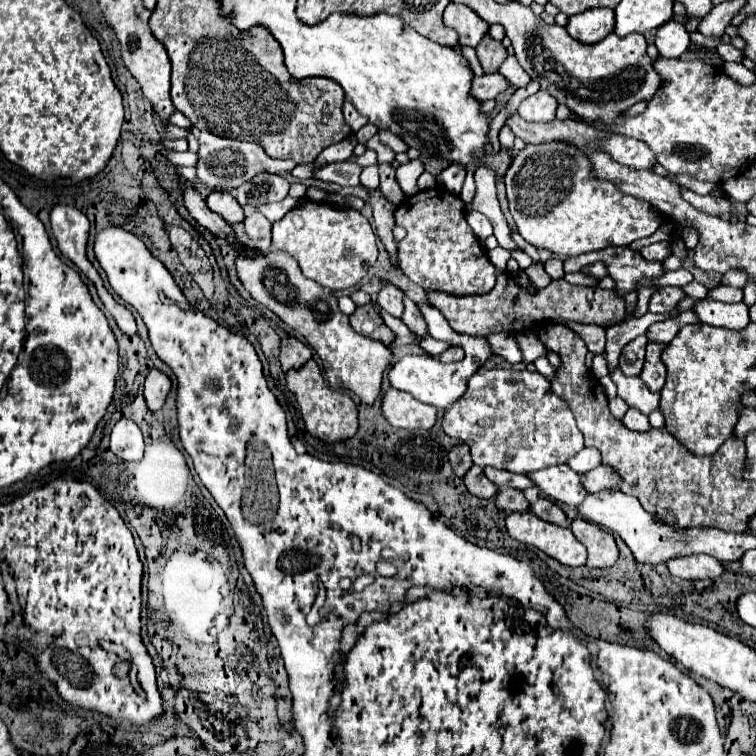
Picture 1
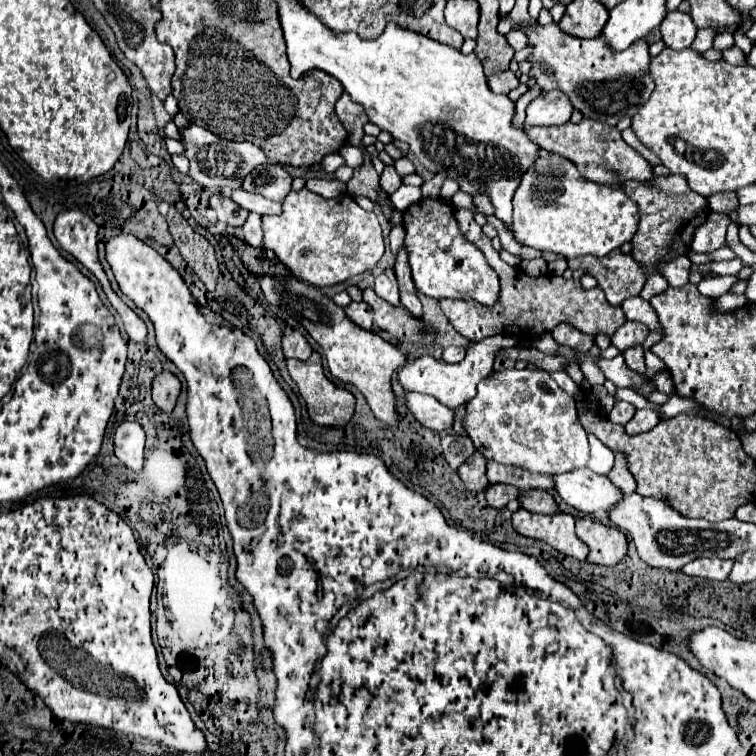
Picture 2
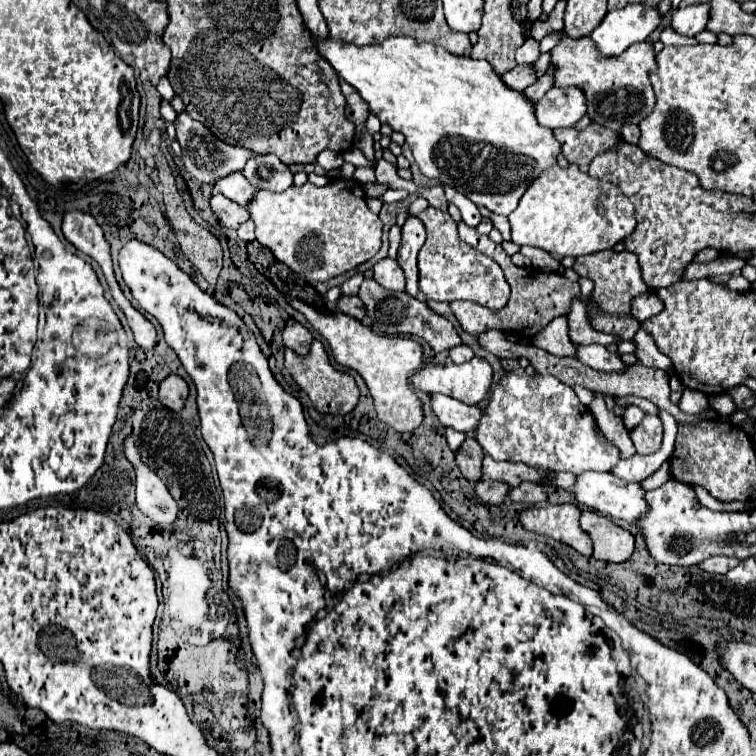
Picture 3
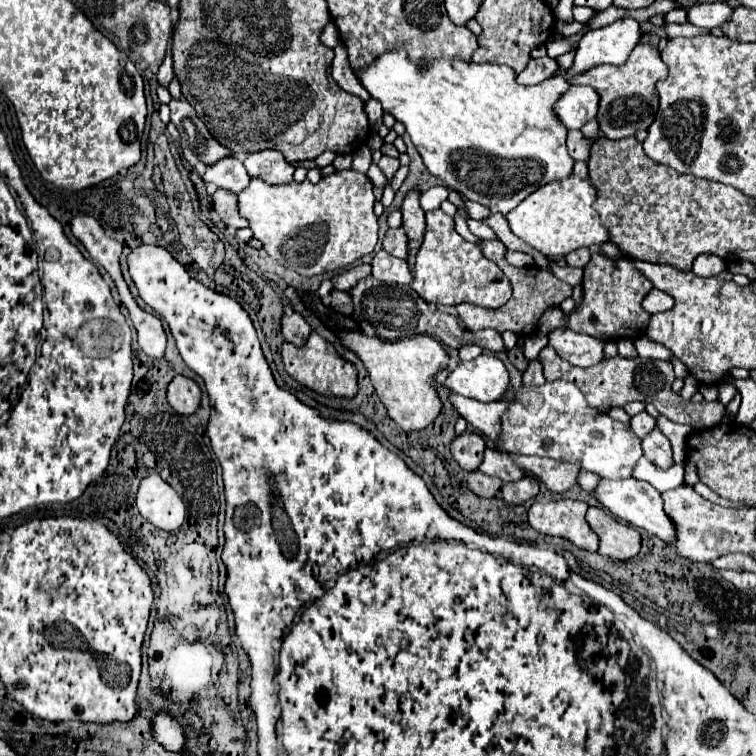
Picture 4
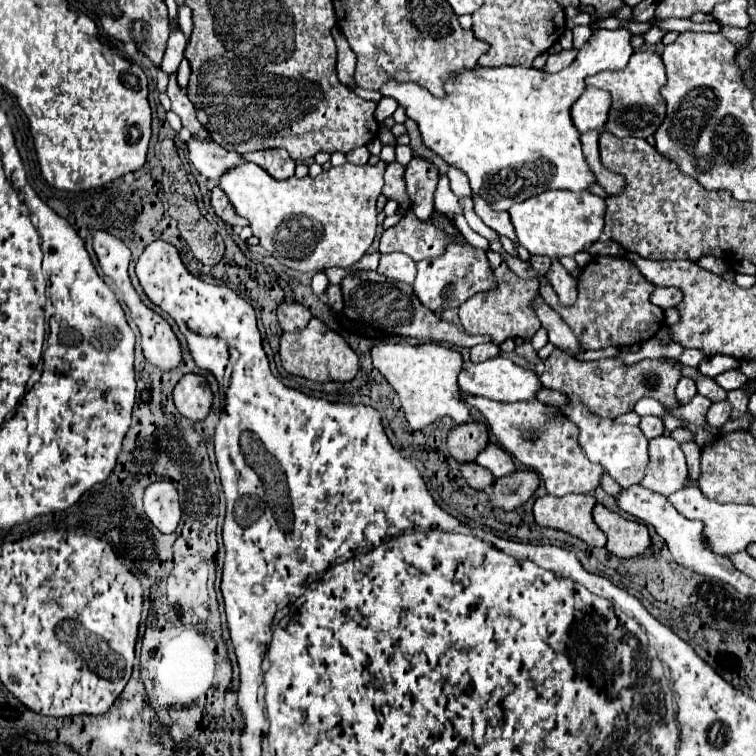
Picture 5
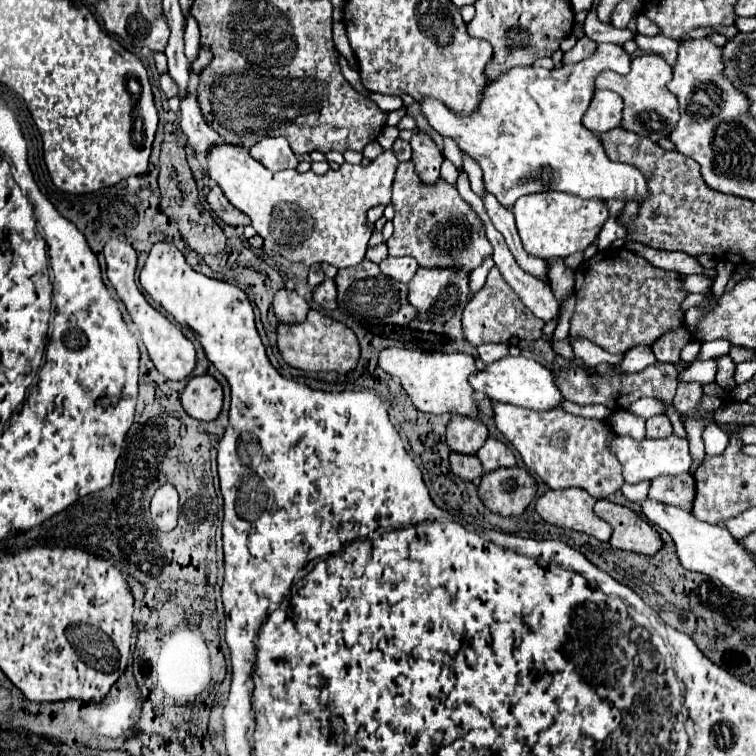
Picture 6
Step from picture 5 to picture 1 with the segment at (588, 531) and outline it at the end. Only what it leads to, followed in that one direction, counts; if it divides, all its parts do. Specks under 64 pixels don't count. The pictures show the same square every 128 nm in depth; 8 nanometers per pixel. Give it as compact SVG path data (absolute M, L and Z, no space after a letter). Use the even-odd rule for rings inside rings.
M532 512L510 514L506 518L506 532L510 538L542 550L564 566L576 568L586 564L584 546L572 536L570 528L548 524Z

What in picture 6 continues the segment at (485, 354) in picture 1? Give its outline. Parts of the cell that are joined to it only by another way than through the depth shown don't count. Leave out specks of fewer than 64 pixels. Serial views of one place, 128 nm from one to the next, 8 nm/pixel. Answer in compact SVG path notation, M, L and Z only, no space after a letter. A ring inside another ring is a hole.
M506 356L502 360L496 360L496 362L484 366L482 370L478 370L476 374L472 374L468 378L468 382L474 390L484 392L494 402L516 404L516 406L532 408L532 410L558 408L560 402L564 400L560 396L560 390L554 384L554 372L526 356Z

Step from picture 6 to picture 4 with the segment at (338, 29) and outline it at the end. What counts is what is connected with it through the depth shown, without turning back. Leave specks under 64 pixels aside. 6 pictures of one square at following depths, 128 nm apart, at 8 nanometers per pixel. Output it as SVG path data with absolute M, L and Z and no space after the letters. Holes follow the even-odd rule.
M338 44L338 46L334 48L334 54L336 54L336 56L334 56L334 62L332 62L332 78L336 80L336 84L338 84L342 90L346 90L348 94L358 96L362 102L368 102L370 96L368 96L368 92L364 92L364 86L356 80L352 68L350 68L350 64L348 64L348 54L344 52L344 46Z

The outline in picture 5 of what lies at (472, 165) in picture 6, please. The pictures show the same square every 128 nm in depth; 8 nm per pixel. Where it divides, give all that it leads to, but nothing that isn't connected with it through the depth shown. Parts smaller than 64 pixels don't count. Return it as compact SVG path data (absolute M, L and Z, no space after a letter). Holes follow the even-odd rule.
M473 193L472 196L474 212L478 214L478 218L480 218L486 226L490 226L494 232L504 234L504 236L512 238L514 242L518 242L518 238L516 238L516 234L514 234L514 226L512 226L512 222L510 222L510 216L508 216L506 212L496 212L496 210L492 210L490 204L484 202L484 200L480 200L476 194Z

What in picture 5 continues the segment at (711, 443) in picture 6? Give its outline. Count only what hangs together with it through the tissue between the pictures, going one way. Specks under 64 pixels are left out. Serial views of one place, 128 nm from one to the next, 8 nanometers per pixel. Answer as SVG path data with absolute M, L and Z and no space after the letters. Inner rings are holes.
M696 394L696 396L694 396L688 404L684 404L682 408L668 410L668 412L672 412L672 414L676 414L676 416L680 416L680 418L684 418L684 420L690 422L688 430L694 432L698 446L704 446L704 444L708 444L708 440L712 440L712 434L704 432L704 426L706 426L704 410L708 410L708 404L712 404L712 402L710 402L706 396ZM644 398L644 400L640 400L638 404L636 404L636 414L640 414L640 416L646 416L646 414L654 414L654 416L662 416L666 410L660 406L660 404L656 404L654 400L650 400L650 398Z

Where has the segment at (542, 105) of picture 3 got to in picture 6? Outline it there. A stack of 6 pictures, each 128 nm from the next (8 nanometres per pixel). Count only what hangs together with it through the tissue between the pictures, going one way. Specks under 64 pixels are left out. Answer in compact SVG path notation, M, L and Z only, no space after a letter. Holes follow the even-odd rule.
M596 90L588 110L584 112L582 124L594 134L604 134L620 126L620 112L622 112L620 96L616 96L612 90Z

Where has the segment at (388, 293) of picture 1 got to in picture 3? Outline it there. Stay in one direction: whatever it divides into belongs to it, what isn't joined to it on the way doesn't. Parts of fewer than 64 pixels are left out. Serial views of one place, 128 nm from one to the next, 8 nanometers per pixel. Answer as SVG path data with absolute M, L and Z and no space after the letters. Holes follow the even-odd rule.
M390 258L380 260L374 266L374 280L390 292L404 290L404 274L400 272L400 266L396 260L390 260Z

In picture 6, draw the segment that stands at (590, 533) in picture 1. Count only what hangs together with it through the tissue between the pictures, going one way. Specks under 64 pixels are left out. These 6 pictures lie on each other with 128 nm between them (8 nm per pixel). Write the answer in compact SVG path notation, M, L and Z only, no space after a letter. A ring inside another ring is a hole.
M598 500L594 512L612 526L612 548L638 554L656 554L662 548L658 532L630 508L612 504L608 500Z

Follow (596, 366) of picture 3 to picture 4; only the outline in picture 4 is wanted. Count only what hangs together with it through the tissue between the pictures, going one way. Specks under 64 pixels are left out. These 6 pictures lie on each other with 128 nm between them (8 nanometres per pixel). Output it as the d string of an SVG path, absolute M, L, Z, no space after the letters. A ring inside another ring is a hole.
M556 328L548 334L548 338L550 338L550 346L556 350L556 354L574 366L594 366L606 358L604 342L600 342L594 336Z

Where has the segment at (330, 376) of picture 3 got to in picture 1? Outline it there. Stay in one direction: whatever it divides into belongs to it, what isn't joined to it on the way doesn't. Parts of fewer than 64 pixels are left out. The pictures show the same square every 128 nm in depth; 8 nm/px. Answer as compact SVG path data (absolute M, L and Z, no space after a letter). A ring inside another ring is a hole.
M308 360L308 364L304 364L304 368L300 368L300 370L288 372L286 374L286 388L296 396L306 432L310 436L314 436L322 442L334 444L340 440L348 440L356 434L356 430L358 430L358 408L356 408L354 400L344 392L332 390L324 382L322 372L314 360Z

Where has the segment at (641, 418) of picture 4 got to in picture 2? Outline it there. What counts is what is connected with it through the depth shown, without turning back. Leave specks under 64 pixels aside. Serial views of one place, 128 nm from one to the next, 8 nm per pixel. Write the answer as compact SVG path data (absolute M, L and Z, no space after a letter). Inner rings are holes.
M616 402L614 408L610 410L608 418L616 424L626 424L634 416L634 412L636 412L636 408L630 402Z

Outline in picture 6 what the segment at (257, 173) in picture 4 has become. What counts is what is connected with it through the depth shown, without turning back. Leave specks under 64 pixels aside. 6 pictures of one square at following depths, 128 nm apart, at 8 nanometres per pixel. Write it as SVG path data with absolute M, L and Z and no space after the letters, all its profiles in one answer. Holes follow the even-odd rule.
M264 138L258 144L250 148L250 154L254 160L262 162L270 172L280 172L288 168L296 168L298 160L294 152L290 150L288 142L284 138Z

